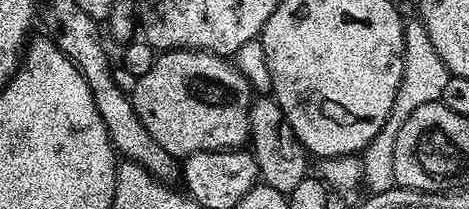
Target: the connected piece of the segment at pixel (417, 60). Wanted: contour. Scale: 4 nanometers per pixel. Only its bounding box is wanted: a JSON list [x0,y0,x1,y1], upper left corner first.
[363,19,449,193]

